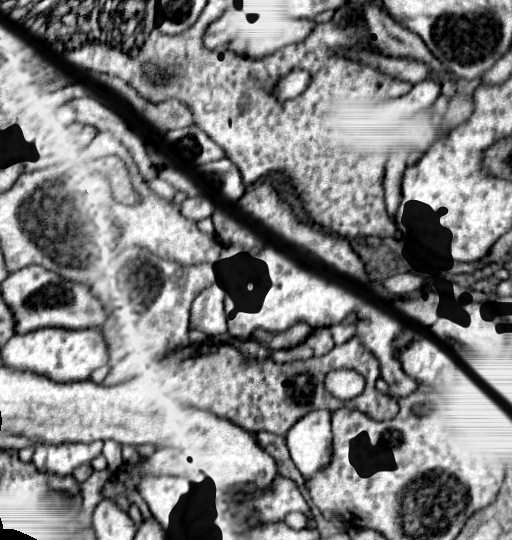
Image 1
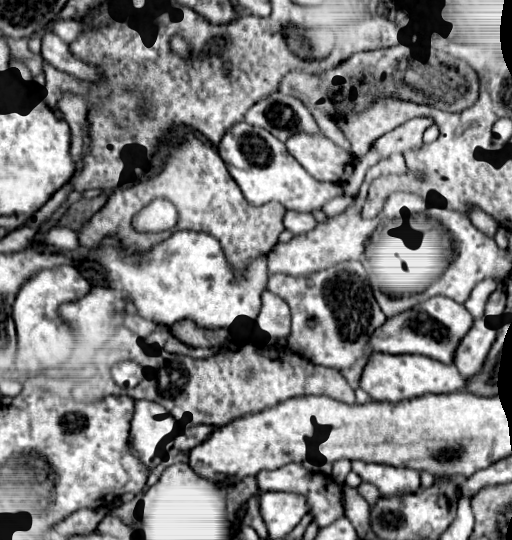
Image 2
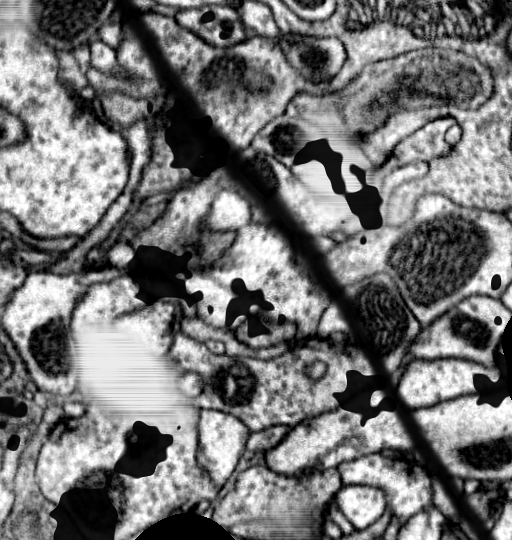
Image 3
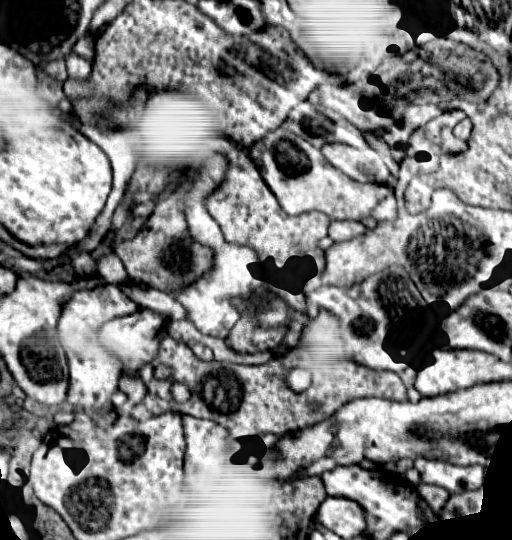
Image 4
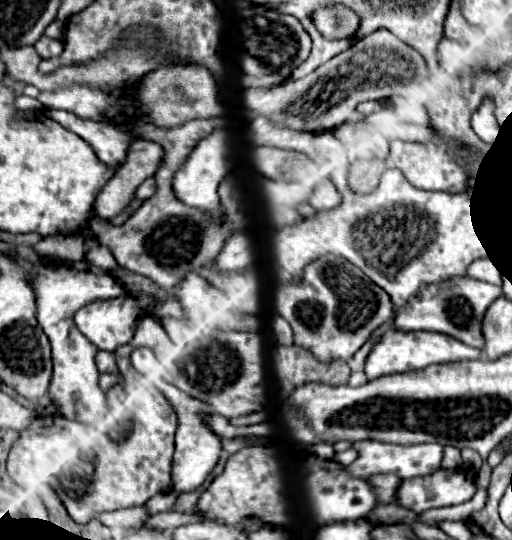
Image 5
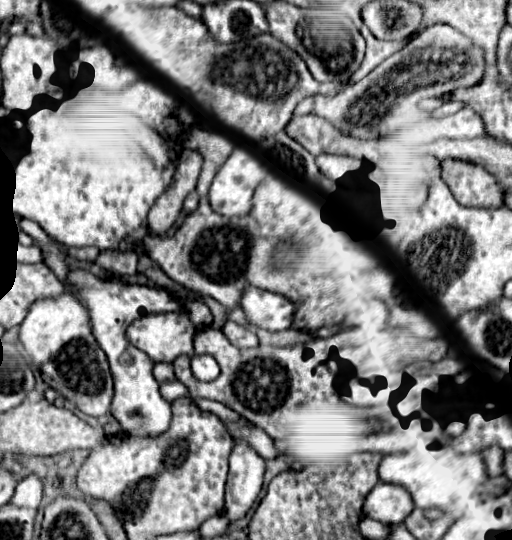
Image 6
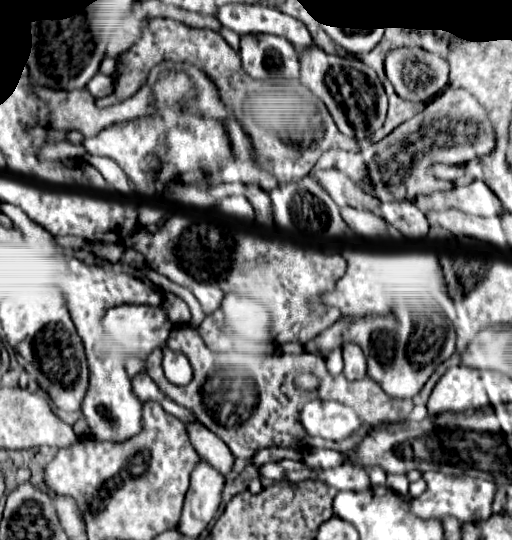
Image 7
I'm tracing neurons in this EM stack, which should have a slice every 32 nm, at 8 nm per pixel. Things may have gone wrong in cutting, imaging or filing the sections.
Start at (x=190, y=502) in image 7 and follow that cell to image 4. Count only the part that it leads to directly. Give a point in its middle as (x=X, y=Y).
(x=208, y=444)

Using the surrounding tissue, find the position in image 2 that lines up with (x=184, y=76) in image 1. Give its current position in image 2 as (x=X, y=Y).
(x=288, y=43)

